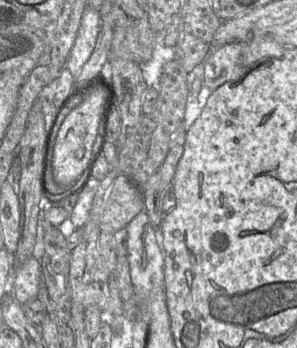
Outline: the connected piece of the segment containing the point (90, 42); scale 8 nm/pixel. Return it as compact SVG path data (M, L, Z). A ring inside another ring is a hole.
M87 6L82 14L77 37L66 61L66 68L72 75L78 76L83 65L90 58L101 29L101 17L98 10Z

